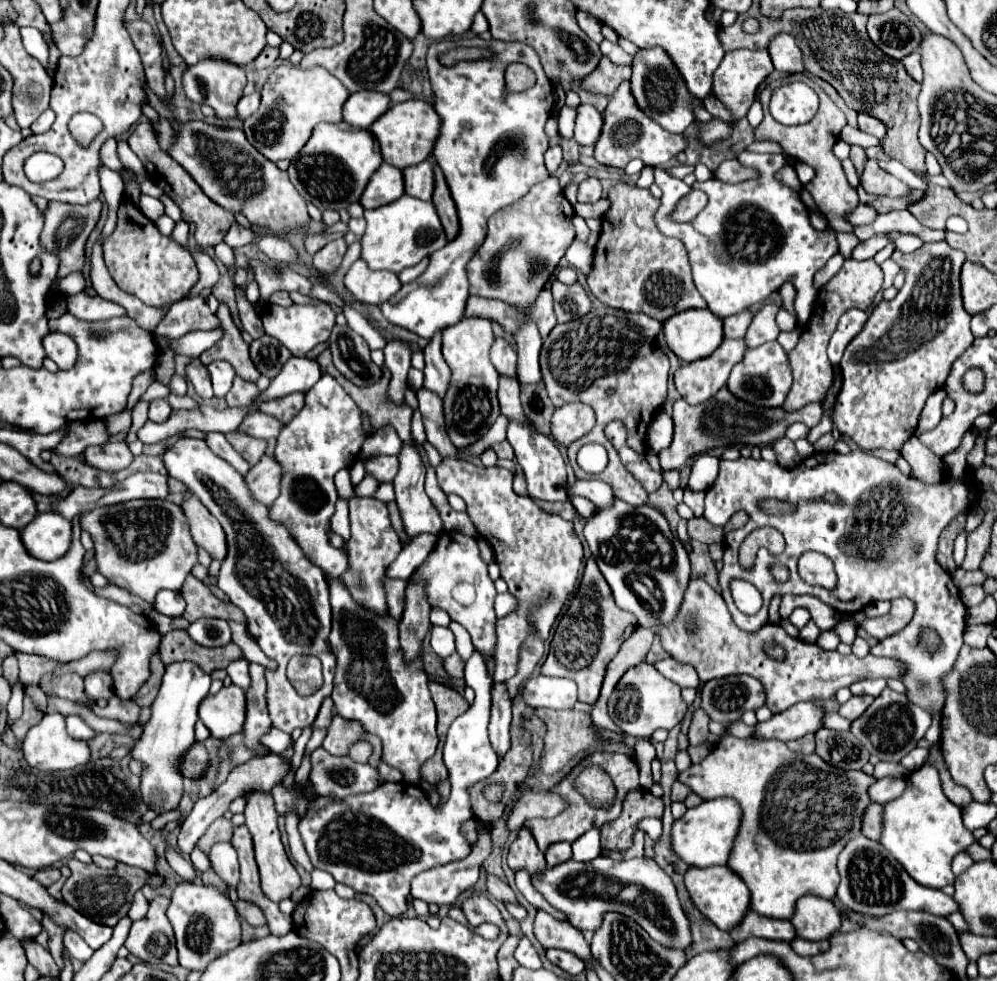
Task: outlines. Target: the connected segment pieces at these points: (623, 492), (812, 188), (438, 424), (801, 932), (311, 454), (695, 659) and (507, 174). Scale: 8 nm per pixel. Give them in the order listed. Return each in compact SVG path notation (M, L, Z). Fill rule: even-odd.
M597 307L577 321L555 325L549 337L543 341L541 373L549 399L555 407L571 401L581 401L591 405L597 415L597 425L593 427L593 431L569 445L569 461L577 479L601 479L613 487L615 495L621 501L633 507L643 505L647 501L647 491L619 461L619 455L603 435L603 429L611 419L629 421L629 447L635 449L639 455L645 453L647 421L667 401L669 359L661 351L661 321L645 313L627 313L611 307ZM585 443L601 443L607 449L611 459L603 473L589 475L577 465L575 455Z
M797 75L781 77L781 79L769 83L769 85L759 93L759 101L761 101L761 105L763 105L765 117L763 117L761 125L753 129L755 139L757 139L757 141L775 141L775 143L779 143L779 145L783 147L783 151L785 151L789 157L811 165L811 167L815 169L815 177L805 185L805 189L811 193L815 205L825 213L825 217L829 219L829 225L831 225L833 229L843 231L843 233L851 233L855 227L847 221L847 215L857 207L859 199L857 199L857 191L849 185L849 181L845 181L845 173L843 173L843 169L841 169L841 159L837 159L835 153L833 153L833 145L837 143L841 129L845 127L845 115L841 113L841 109L825 95L825 91L823 91L817 83L813 83L809 77L801 75L801 81L809 83L809 87L813 87L813 89L817 91L819 99L821 99L821 105L819 105L819 111L815 113L815 117L813 117L809 123L805 123L805 125L787 127L787 125L777 123L777 121L771 117L771 113L769 113L769 103L767 103L767 101L769 101L773 89L779 87L779 85L783 85L783 83L787 83L787 81L793 81L795 77L797 77Z
M421 387L417 391L417 399L419 399L419 411L423 415L423 423L425 423L427 441L439 449L441 457L455 457L457 449L449 441L449 437L445 433L445 425L443 425L441 397L437 397L437 393L429 393L427 389Z
M805 895L795 905L795 913L789 919L797 929L797 937L819 941L829 939L841 927L841 913L833 901Z
M329 375L305 393L305 405L291 423L287 423L275 445L275 459L281 465L281 493L269 507L269 517L285 525L293 541L305 551L309 561L327 577L339 577L347 569L347 555L331 547L331 517L335 513L337 489L333 477L339 469L351 467L365 441L361 411L345 389Z
M691 579L677 619L671 625L661 625L659 637L663 649L675 661L695 667L701 683L727 675L751 675L759 679L767 697L765 705L771 709L771 713L781 713L799 701L831 699L835 697L837 689L849 687L863 679L901 679L905 671L903 665L893 659L881 659L875 655L859 659L855 655L845 657L837 651L825 651L815 643L789 637L781 625L773 623L763 625L757 633L745 633L733 623L723 597L715 593L703 579ZM769 643L781 645L785 649L783 661L775 661L765 653L765 645Z
M479 37L439 41L429 47L427 69L435 95L433 105L441 117L433 155L445 173L449 191L457 205L459 235L431 255L427 271L415 283L403 285L395 297L381 303L381 311L389 323L417 333L423 339L429 339L435 331L463 319L469 297L467 263L485 239L487 219L499 209L521 199L535 183L549 177L543 161L549 141L543 127L553 109L551 81L547 79L537 53L525 43L505 43L497 39L483 41ZM455 47L489 49L493 55L477 61L457 61L449 67L443 65L439 55ZM515 61L529 65L537 75L537 83L527 91L509 93L501 101L501 77L505 75L505 67Z

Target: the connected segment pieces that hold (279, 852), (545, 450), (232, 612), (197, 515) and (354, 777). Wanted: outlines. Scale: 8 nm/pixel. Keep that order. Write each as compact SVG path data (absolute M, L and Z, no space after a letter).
M253 791L253 793L247 793L245 799L247 799L245 825L249 827L249 831L253 835L255 859L257 859L259 873L261 873L261 889L273 903L279 903L283 899L289 899L291 893L301 887L301 879L299 879L295 867L289 863L285 847L281 843L281 833L279 833L279 825L277 825L277 811L273 807L273 797L265 791L261 791L261 793Z
M509 419L507 441L511 443L515 457L527 477L527 495L531 499L543 499L543 501L545 497L549 497L551 501L567 501L567 469L555 441L549 435L541 433L529 419L527 421Z
M193 575L187 577L187 581L181 589L181 595L187 601L187 609L183 613L183 617L187 621L197 621L201 617L215 617L215 619L245 623L245 615L241 613L241 609L237 609L233 603L219 601L207 589L207 585L197 581Z
M191 495L187 501L183 501L181 507L189 519L191 535L195 539L195 543L199 547L203 547L211 555L211 559L225 561L225 553L229 549L227 549L225 531L221 529L219 521L207 511L207 507L195 495Z
M319 747L311 753L311 761L313 761L313 767L311 767L309 779L319 795L341 799L341 797L349 797L349 795L357 795L357 793L369 793L369 791L377 789L377 785L379 785L377 769L373 769L367 763L365 765L355 763L351 757L333 757L323 747Z

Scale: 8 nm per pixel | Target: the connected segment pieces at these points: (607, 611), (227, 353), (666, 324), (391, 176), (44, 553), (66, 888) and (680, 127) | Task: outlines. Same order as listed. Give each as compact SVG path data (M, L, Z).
M587 559L581 587L555 631L551 651L545 663L541 665L541 673L549 677L567 677L575 681L579 687L579 699L583 703L593 703L599 697L609 661L617 655L619 645L635 631L635 627L637 617L615 605L611 589L603 579L595 559Z
M221 303L215 315L219 319L219 329L225 329L225 337L221 337L221 341L217 341L217 345L213 345L213 349L207 349L205 353L201 353L199 359L203 361L203 365L209 365L217 359L229 361L233 365L233 369L237 371L237 375L241 375L247 381L257 381L259 371L255 369L255 365L249 357L249 345L243 341L241 331L237 329L237 325L231 319L229 307Z
M689 309L663 321L663 335L681 361L697 361L721 345L723 321L709 309Z
M383 163L369 179L359 203L363 209L377 209L391 203L403 195L403 175L401 169Z
M57 513L37 515L23 531L21 541L31 557L43 561L59 559L71 543L71 521Z
M69 859L69 869L71 869L71 877L65 881L61 893L63 893L63 901L69 903L73 909L77 909L81 915L89 917L91 921L97 923L105 923L109 927L113 927L123 915L127 915L127 911L131 909L131 901L133 901L133 893L137 889L141 889L147 881L151 881L153 887L161 885L161 877L149 877L149 873L137 869L137 867L129 867L123 863L117 863L115 869L101 869L95 863L91 865L83 865L77 859Z
M641 49L637 57L633 59L633 77L631 77L631 93L637 101L637 107L647 113L647 117L653 117L663 129L671 133L683 133L693 121L691 113L691 101L697 101L693 95L689 95L683 77L671 63L671 59L665 55L663 49Z

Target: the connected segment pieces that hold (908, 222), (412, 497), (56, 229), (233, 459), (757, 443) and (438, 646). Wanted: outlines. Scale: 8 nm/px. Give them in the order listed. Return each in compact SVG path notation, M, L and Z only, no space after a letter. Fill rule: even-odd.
M901 209L901 211L889 211L885 215L879 215L873 223L857 227L855 235L859 237L859 241L865 241L877 233L889 233L889 231L911 233L923 241L939 241L939 239L945 239L945 233L947 233L947 231L933 231L929 227L923 227L915 217L911 217L907 209Z
M403 443L401 447L401 453L397 455L399 459L399 471L397 471L397 481L393 479L393 485L395 485L395 501L399 505L399 511L401 511L401 519L403 519L403 525L407 529L407 533L411 537L419 535L419 533L441 533L445 527L443 527L443 521L441 521L441 515L439 511L435 509L435 505L431 503L431 499L427 497L425 489L423 489L423 481L425 481L425 465L421 461L421 455L417 451L415 445L411 443Z
M95 199L87 205L69 205L69 203L59 203L59 201L49 201L47 209L43 211L43 217L45 217L45 225L43 225L43 231L41 231L41 245L45 245L45 249L49 249L51 253L57 253L59 261L61 261L61 269L57 273L57 277L53 279L53 285L47 293L47 303L55 301L57 297L63 297L61 291L59 291L59 281L73 273L75 269L81 269L83 263L85 263L85 243L87 243L87 237L89 233L95 229L97 221L99 221L99 215L101 215L101 201Z
M209 431L209 433L205 433L205 443L209 445L209 449L211 449L215 455L219 455L219 457L225 459L227 463L231 463L239 473L245 475L245 473L251 469L251 467L247 465L247 461L229 445L225 433Z
M723 387L723 409L717 409L717 405L713 401L701 403L701 405L689 405L683 399L675 401L675 405L673 405L673 421L675 421L673 443L667 449L663 449L657 457L661 461L661 469L671 471L671 469L679 469L693 455L705 453L713 447L729 447L729 445L763 447L763 445L769 445L771 441L775 441L777 437L783 437L785 429L791 423L801 421L807 427L815 427L819 423L819 419L821 419L819 403L805 405L793 413L787 413L779 407L777 409L761 409L761 407L739 401L737 397L733 397L727 391L727 387Z
M433 627L431 629L431 645L445 659L455 651L455 637L449 627Z

